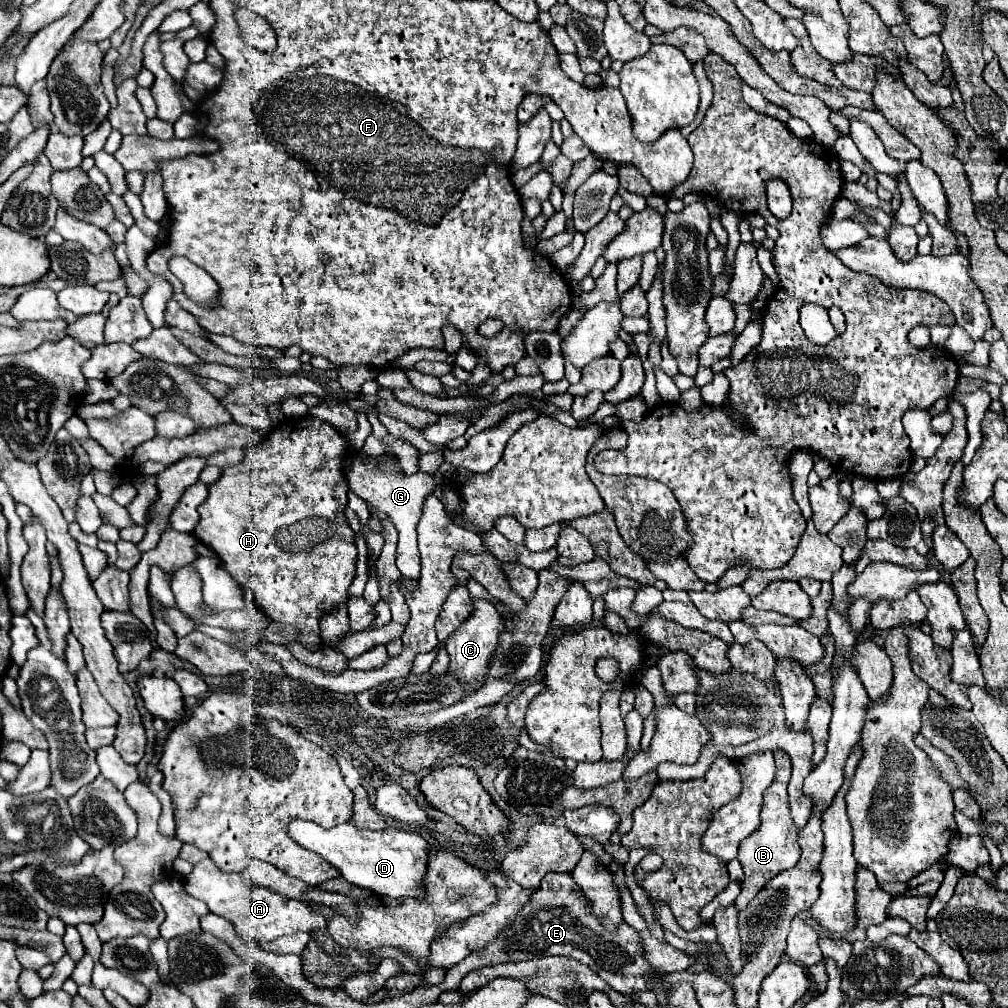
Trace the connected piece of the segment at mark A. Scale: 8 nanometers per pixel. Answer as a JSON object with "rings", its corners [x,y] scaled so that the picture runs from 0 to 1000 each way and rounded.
{"rings":[[[201,852],[193,856],[189,868],[184,872],[184,884],[189,890],[201,894],[209,902],[209,906],[229,914],[239,932],[271,934],[281,926],[314,924],[314,922],[322,922],[324,918],[320,908],[313,906],[303,894],[287,892],[265,880],[253,878],[251,874],[235,866],[221,866],[209,852]]]}

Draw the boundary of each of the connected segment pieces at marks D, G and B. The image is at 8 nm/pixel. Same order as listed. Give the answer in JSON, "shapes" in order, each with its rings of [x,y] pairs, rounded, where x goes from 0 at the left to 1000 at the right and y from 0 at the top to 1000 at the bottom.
{"shapes":[[[[291,813],[287,816],[287,828],[303,842],[318,848],[328,858],[332,858],[340,872],[348,878],[368,882],[374,888],[382,890],[408,890],[420,892],[422,890],[422,862],[424,862],[424,846],[428,838],[416,828],[408,824],[396,822],[354,822],[350,816],[340,816],[330,822],[320,822],[314,816]]],[[[382,449],[384,455],[374,465],[366,465],[356,457],[356,453],[346,453],[342,459],[346,485],[354,489],[366,503],[374,503],[376,507],[384,509],[388,513],[394,529],[396,529],[396,541],[394,541],[394,564],[402,574],[416,574],[418,563],[416,563],[416,545],[414,545],[414,519],[418,515],[418,501],[426,489],[432,485],[432,475],[426,469],[412,469],[402,471],[398,463],[394,461],[394,455],[390,449]]],[[[769,745],[769,755],[771,755],[771,769],[769,769],[767,777],[761,781],[761,785],[757,787],[755,818],[753,818],[753,822],[749,822],[749,826],[739,830],[739,834],[733,838],[731,854],[735,856],[735,860],[739,864],[739,872],[735,878],[735,886],[729,892],[729,900],[741,898],[757,882],[757,878],[763,872],[767,872],[769,868],[773,868],[779,862],[789,860],[789,856],[793,854],[793,846],[795,846],[793,836],[791,836],[793,822],[787,818],[787,813],[783,809],[783,797],[781,797],[781,777],[785,771],[785,755],[779,745]]]]}

